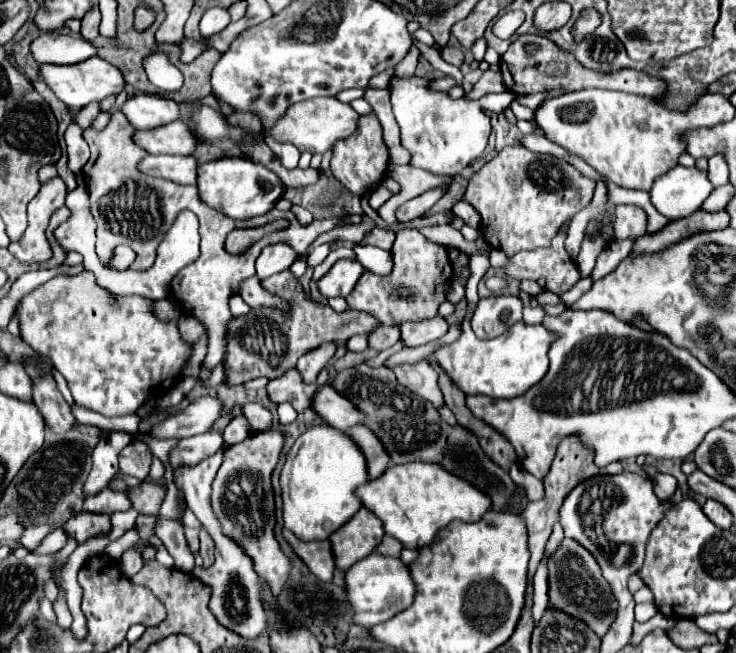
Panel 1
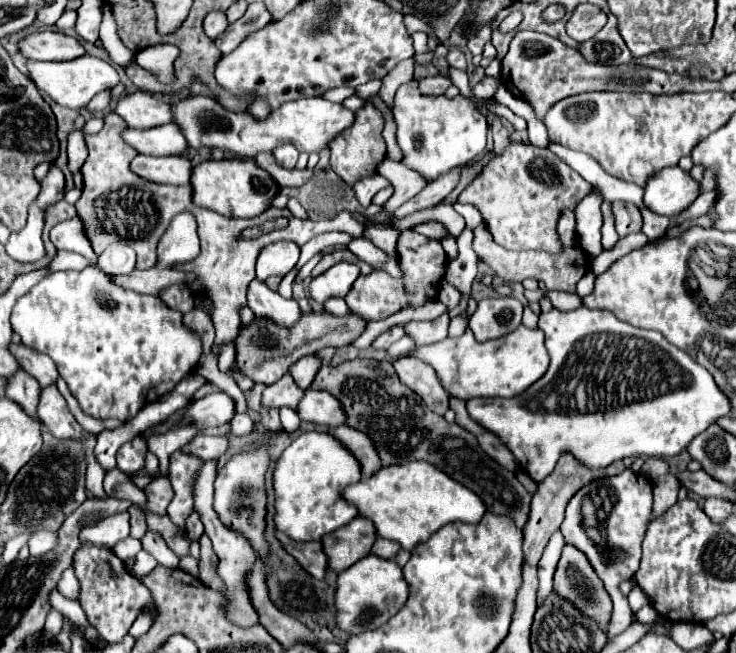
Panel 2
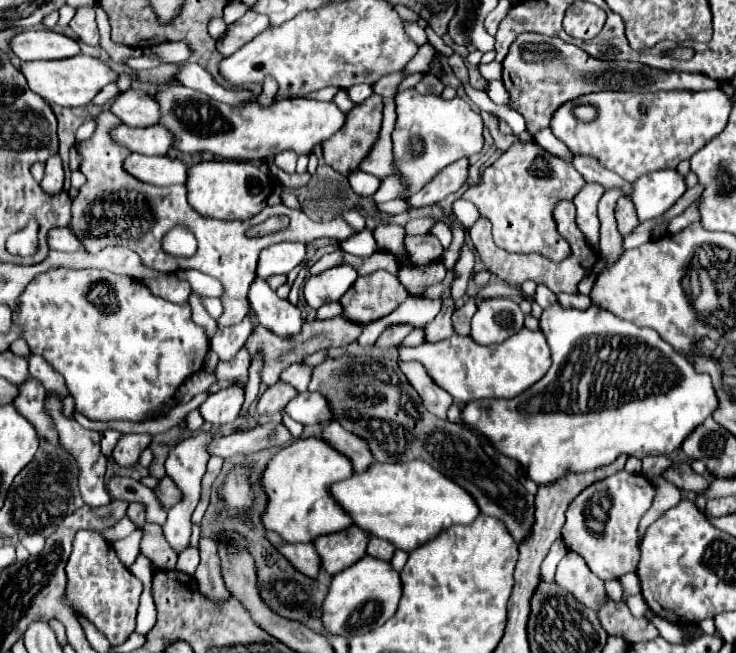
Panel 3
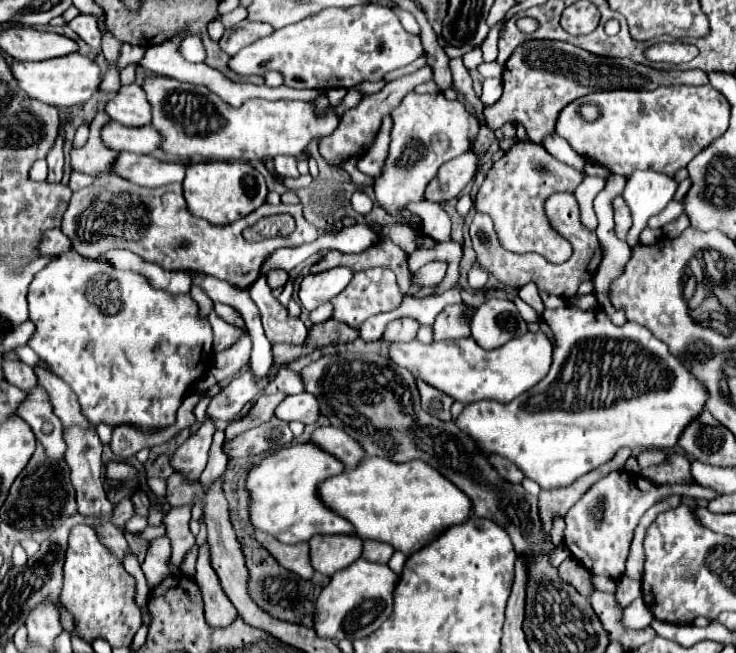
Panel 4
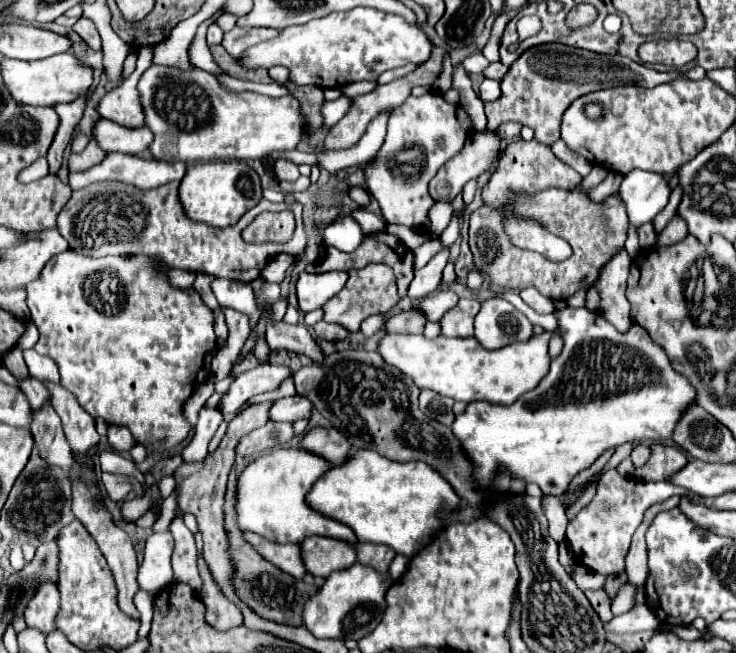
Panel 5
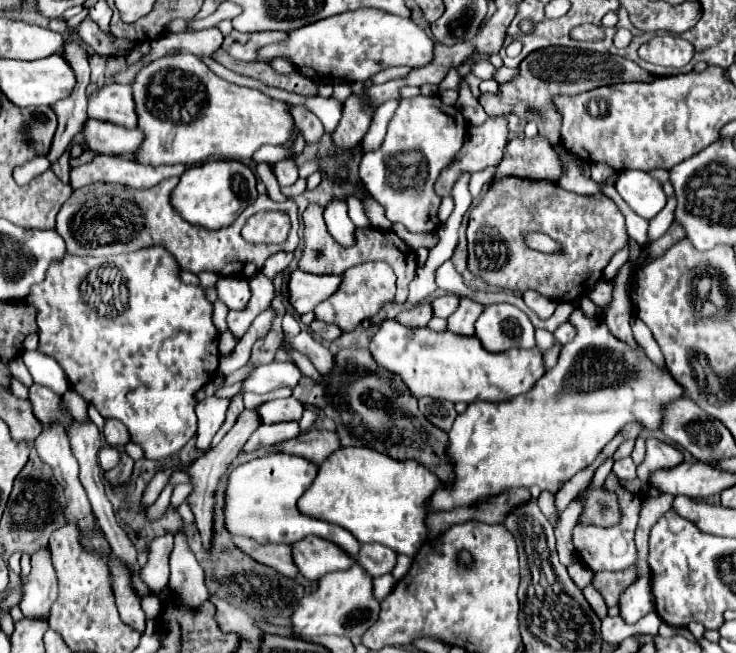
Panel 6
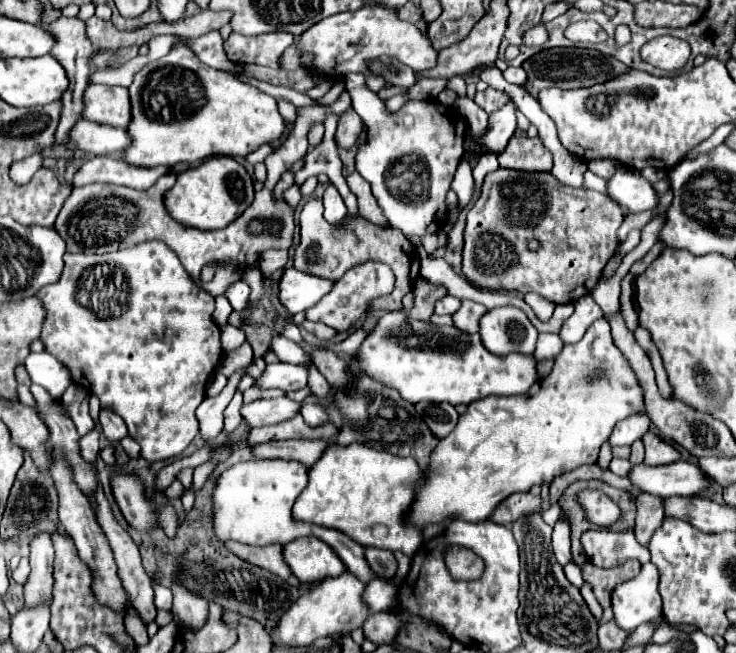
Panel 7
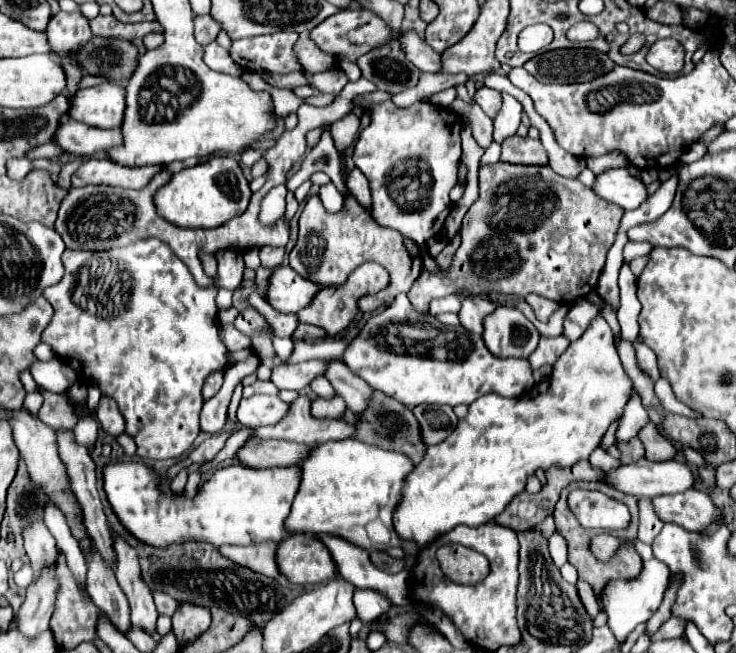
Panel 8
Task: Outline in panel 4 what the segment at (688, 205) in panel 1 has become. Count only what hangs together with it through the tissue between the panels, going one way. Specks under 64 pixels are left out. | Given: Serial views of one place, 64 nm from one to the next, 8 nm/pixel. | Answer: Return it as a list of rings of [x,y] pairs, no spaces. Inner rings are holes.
[[[644,170],[644,172],[634,172],[630,176],[622,194],[632,210],[632,220],[634,220],[626,238],[630,246],[636,246],[638,234],[646,226],[646,222],[668,206],[676,190],[678,182],[668,174]]]

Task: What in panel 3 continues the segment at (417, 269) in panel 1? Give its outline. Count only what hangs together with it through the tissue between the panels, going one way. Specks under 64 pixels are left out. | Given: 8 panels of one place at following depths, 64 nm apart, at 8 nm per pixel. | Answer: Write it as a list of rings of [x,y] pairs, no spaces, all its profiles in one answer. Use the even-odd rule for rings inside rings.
[[[406,234],[404,250],[406,250],[406,254],[410,258],[410,264],[414,268],[424,268],[424,266],[430,266],[430,264],[438,262],[442,252],[444,252],[440,240],[432,234],[424,234],[424,236]],[[376,270],[374,274],[360,276],[342,296],[342,316],[364,326],[370,320],[378,320],[394,312],[408,296],[410,292],[404,284],[396,282],[396,276],[386,270]]]

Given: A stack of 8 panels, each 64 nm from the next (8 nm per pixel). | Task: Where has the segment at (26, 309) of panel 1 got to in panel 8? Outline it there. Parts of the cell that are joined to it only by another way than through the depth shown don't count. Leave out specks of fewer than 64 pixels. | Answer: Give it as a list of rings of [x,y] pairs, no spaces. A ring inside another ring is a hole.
[[[148,238],[146,242],[136,242],[136,244],[118,248],[118,250],[110,250],[110,254],[66,250],[62,258],[64,258],[64,268],[66,268],[64,278],[56,286],[50,286],[42,292],[42,296],[54,308],[54,316],[52,316],[50,324],[46,326],[46,330],[42,332],[42,342],[46,342],[60,360],[64,360],[68,366],[74,368],[78,380],[94,382],[100,388],[102,396],[110,396],[116,400],[120,414],[126,420],[126,434],[130,434],[138,446],[136,456],[150,458],[150,460],[168,460],[168,458],[182,456],[192,446],[194,438],[200,434],[198,414],[200,414],[202,402],[204,402],[202,384],[212,372],[222,372],[230,360],[230,352],[226,350],[226,346],[222,344],[222,340],[218,336],[220,322],[216,320],[218,318],[218,308],[214,302],[216,300],[216,288],[200,288],[194,282],[194,278],[190,278],[190,272],[186,270],[186,266],[182,266],[182,260],[170,250],[170,246],[166,246],[166,242],[156,240],[156,238]]]

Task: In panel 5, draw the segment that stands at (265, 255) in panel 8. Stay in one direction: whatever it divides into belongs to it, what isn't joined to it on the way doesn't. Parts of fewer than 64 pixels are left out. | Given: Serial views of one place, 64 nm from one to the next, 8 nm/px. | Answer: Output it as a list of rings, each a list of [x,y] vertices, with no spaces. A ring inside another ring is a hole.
[[[280,254],[276,258],[272,258],[266,268],[262,270],[262,276],[268,280],[268,282],[274,282],[274,284],[280,284],[286,276],[286,270],[288,266],[294,262],[294,258],[290,254]]]

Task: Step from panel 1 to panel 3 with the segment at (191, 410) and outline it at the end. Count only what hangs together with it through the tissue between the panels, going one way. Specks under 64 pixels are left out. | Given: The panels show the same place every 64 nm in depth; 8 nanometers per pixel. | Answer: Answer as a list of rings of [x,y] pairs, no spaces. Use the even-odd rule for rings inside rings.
[[[230,384],[216,394],[210,394],[208,400],[200,404],[200,416],[212,428],[218,428],[223,435],[233,434],[236,428],[236,418],[244,402],[244,388]]]

